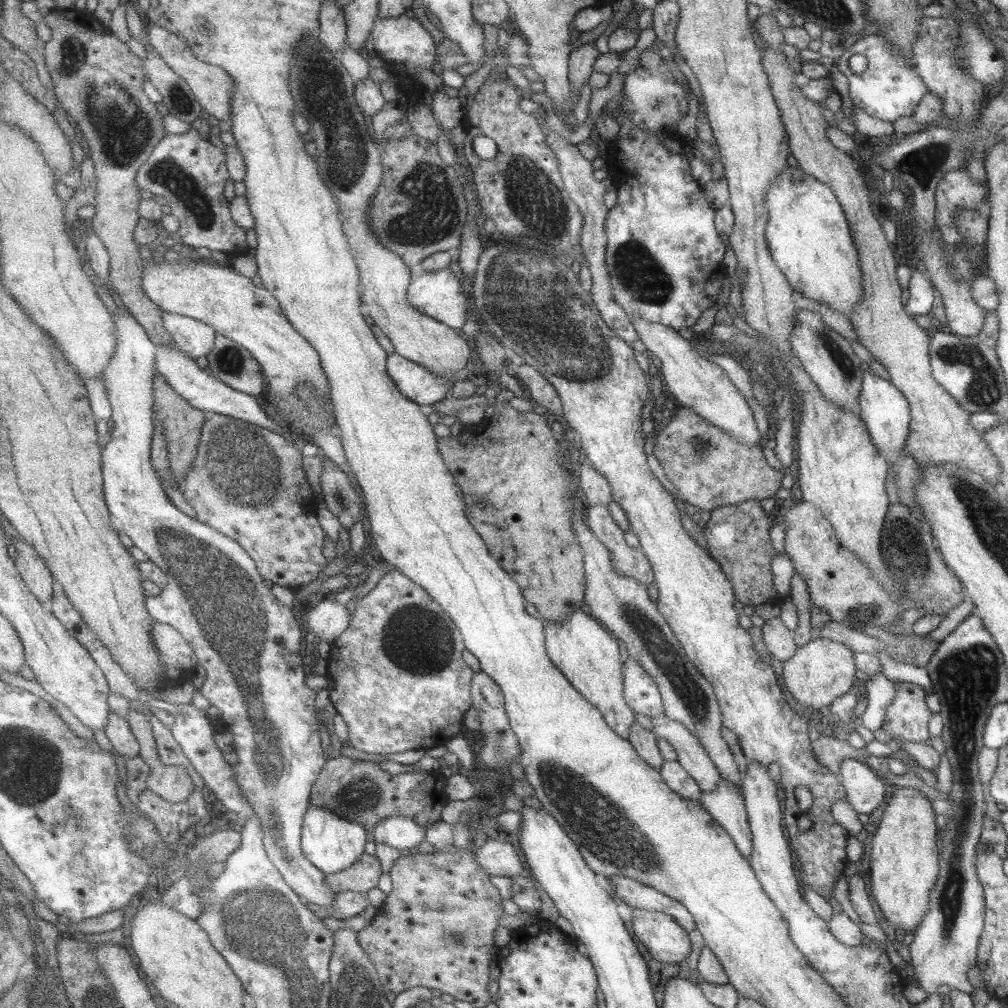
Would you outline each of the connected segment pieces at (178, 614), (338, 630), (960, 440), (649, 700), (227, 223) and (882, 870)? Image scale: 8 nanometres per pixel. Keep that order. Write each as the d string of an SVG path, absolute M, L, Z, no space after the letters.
M117 308L117 314L114 317L118 346L106 368L105 380L114 421L114 431L110 439L104 440L102 453L107 505L119 529L132 544L168 574L169 584L162 590L161 596L147 597L145 604L155 622L170 624L183 633L208 674L202 693L220 711L222 720L234 734L239 762L232 764L232 770L237 772L236 779L245 798L262 820L268 855L304 901L332 908L338 892L328 885L327 874L307 858L302 847L304 819L312 806L312 790L329 759L323 747L322 726L315 707L317 691L309 688L305 681L307 670L303 663L307 660L301 654L305 629L300 618L295 616L297 612L279 602L271 588L265 584L265 577L258 569L254 557L242 544L181 512L163 490L163 484L151 460L157 423L155 377L158 372L158 345L128 309L123 311Z
M315 600L315 606L306 612L308 632L325 641L337 640L351 624L353 615L335 600Z
M764 9L764 13L753 22L753 27L765 43L761 63L787 133L788 150L803 172L826 184L833 191L846 216L862 272L862 299L856 304L856 311L849 320L859 344L885 368L891 378L889 382L899 389L909 403L909 432L902 446L903 455L912 457L919 465L955 464L963 470L981 475L987 484L1000 489L1001 468L986 447L981 432L968 424L971 412L959 408L948 392L931 376L928 355L930 337L904 309L905 296L896 279L897 264L879 220L873 215L861 166L845 151L833 146L825 135L828 126L821 116L820 103L807 98L801 87L797 86L796 74L781 51L784 40L775 18Z
M627 656L625 670L625 699L634 712L653 718L664 716L664 708L657 683L639 666L632 656Z
M197 128L184 132L183 134L165 135L157 148L150 154L149 160L138 170L138 185L142 190L148 190L153 195L164 197L170 205L171 213L178 219L180 226L174 237L182 244L203 249L214 250L222 254L233 252L243 254L247 246L245 228L239 226L233 220L229 200L225 198L225 186L229 182L230 169L226 165L226 152L211 144L209 139L201 138Z
M892 787L888 790L888 801L881 814L878 828L871 839L870 855L870 891L891 928L901 928L906 933L913 933L928 909L929 895L938 875L938 852L935 844L937 826L931 802L923 792L911 787Z

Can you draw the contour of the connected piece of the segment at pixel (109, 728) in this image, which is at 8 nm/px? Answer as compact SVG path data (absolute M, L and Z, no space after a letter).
M111 711L104 731L112 747L123 758L140 756L140 743L131 728L127 716L119 716L119 714Z

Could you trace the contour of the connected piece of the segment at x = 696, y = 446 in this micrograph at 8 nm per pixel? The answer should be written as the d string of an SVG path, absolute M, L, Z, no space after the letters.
M681 406L672 411L663 430L657 433L652 455L690 510L711 511L745 500L775 499L783 474L767 465L761 447L738 443L718 426Z

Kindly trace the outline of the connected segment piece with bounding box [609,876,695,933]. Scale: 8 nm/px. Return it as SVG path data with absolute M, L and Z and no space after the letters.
M614 876L609 878L613 888L615 888L615 894L621 900L620 902L626 911L629 908L638 908L649 912L662 912L668 914L687 933L695 929L693 917L677 900L627 877Z

